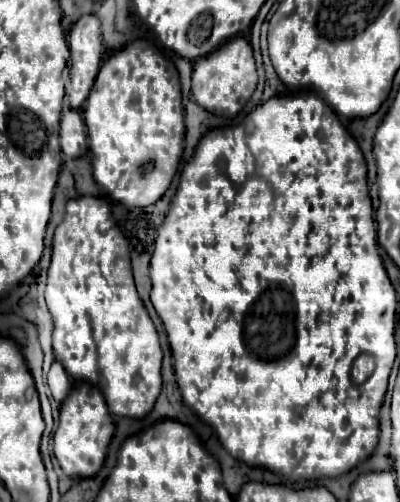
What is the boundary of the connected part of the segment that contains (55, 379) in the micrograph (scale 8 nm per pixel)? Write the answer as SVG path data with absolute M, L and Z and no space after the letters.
M53 362L51 370L47 374L47 384L51 388L51 394L53 394L55 402L63 402L63 398L67 396L69 388L71 388L71 382L69 382L69 376L65 374L65 370L59 362Z

